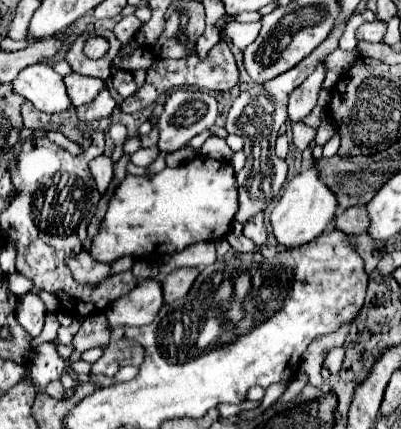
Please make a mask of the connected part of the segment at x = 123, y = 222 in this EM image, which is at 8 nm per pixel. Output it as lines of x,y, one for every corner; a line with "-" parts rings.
195,157
179,167
165,167
155,177
135,177
127,175
125,181
115,189
109,209
105,213
103,225
99,227
97,237
91,245
91,255
97,261
113,263
115,259
123,255
159,255
159,253
173,253
181,251
187,245
199,243
199,241
217,241
223,239
225,233
231,231
231,221
239,207
239,191
235,185
235,171
229,161
217,161
211,157

